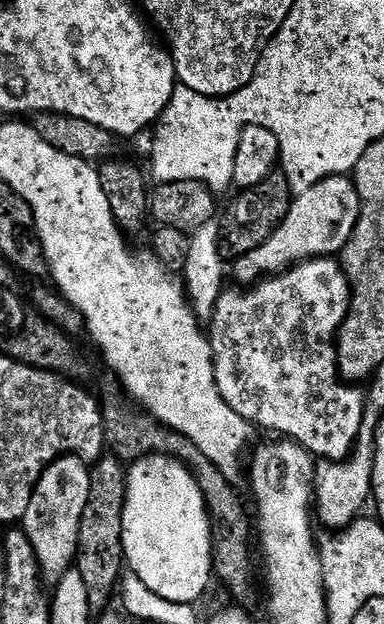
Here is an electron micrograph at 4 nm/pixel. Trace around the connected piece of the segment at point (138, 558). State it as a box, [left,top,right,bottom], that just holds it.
[123,453,213,605]

